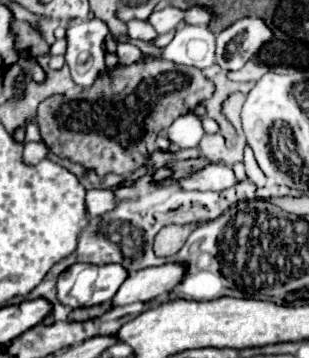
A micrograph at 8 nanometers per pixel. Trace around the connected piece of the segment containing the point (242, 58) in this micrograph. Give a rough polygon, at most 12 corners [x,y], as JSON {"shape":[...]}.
{"shape":[[262,18],[216,36],[216,64],[240,70],[272,38]]}

